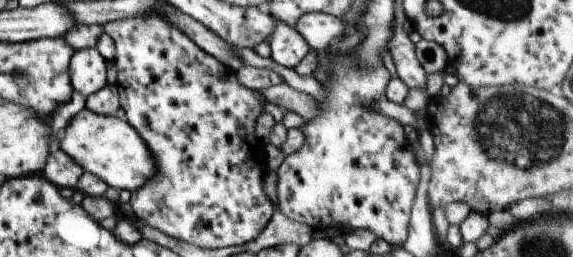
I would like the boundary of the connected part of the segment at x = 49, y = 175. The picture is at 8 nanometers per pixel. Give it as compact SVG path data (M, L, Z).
M58 150L47 157L47 163L45 163L41 175L49 183L53 183L61 189L75 190L77 181L83 175L83 172L83 169L69 155Z

